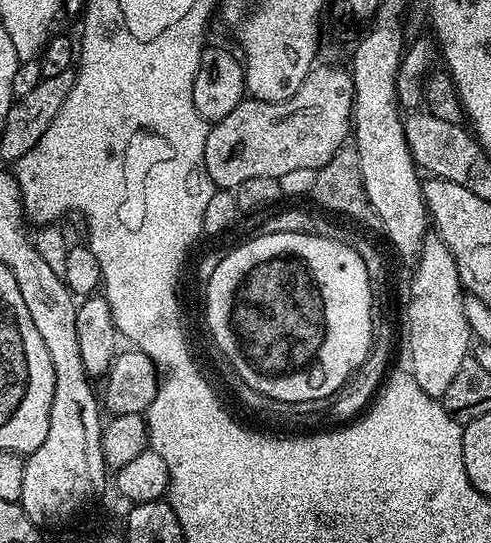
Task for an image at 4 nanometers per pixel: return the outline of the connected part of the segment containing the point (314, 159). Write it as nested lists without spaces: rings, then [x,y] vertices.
[[[315,65],[310,71],[310,75],[304,80],[304,84],[300,84],[300,88],[296,92],[296,96],[292,96],[283,102],[261,102],[255,98],[247,97],[240,104],[236,104],[236,108],[232,108],[232,112],[228,112],[228,116],[224,116],[224,120],[213,123],[207,129],[206,143],[204,144],[204,168],[208,172],[208,176],[213,180],[215,187],[219,190],[234,190],[240,184],[244,184],[244,180],[256,180],[256,176],[268,176],[269,178],[280,179],[288,172],[293,172],[300,168],[312,168],[318,171],[324,164],[328,164],[328,160],[332,160],[332,156],[343,149],[342,142],[351,137],[352,134],[352,115],[354,113],[354,75],[349,69],[341,70],[338,66],[321,66]]]

